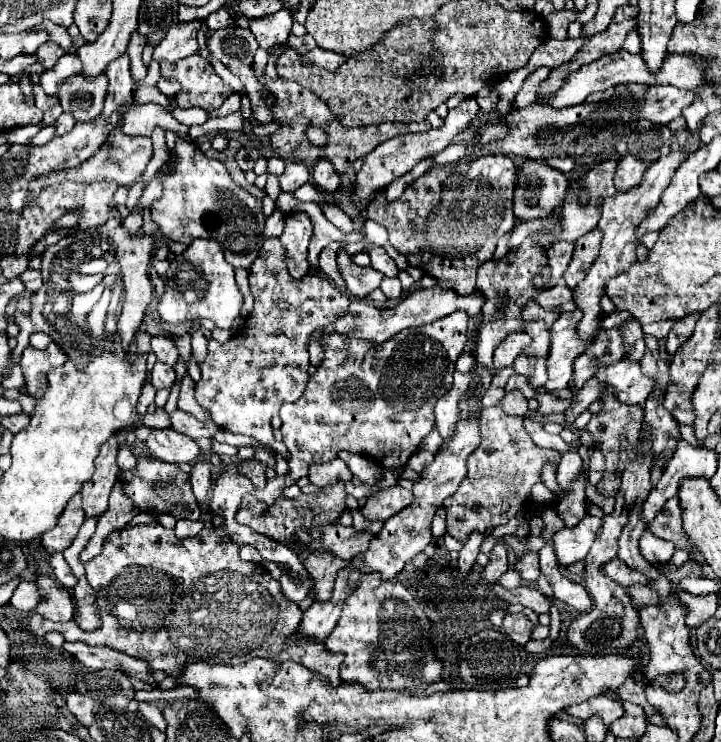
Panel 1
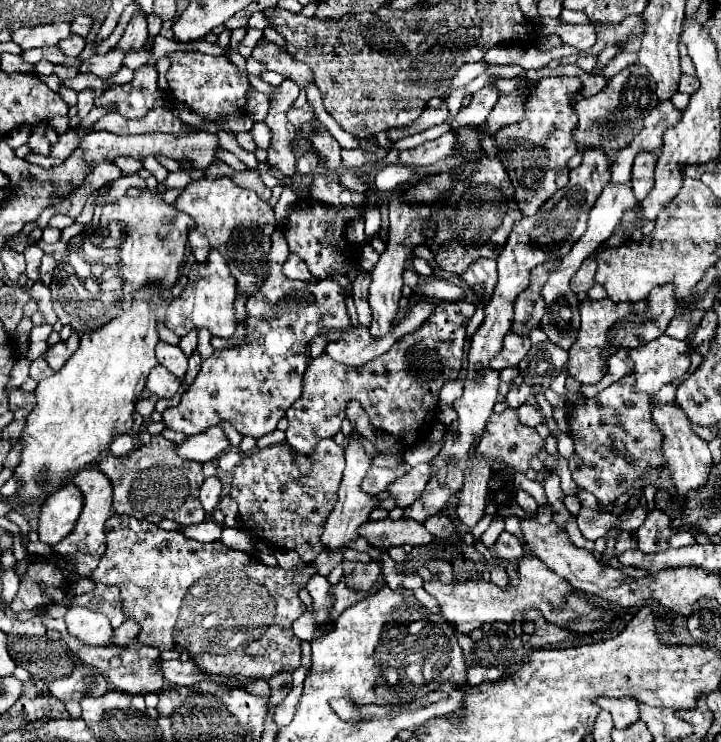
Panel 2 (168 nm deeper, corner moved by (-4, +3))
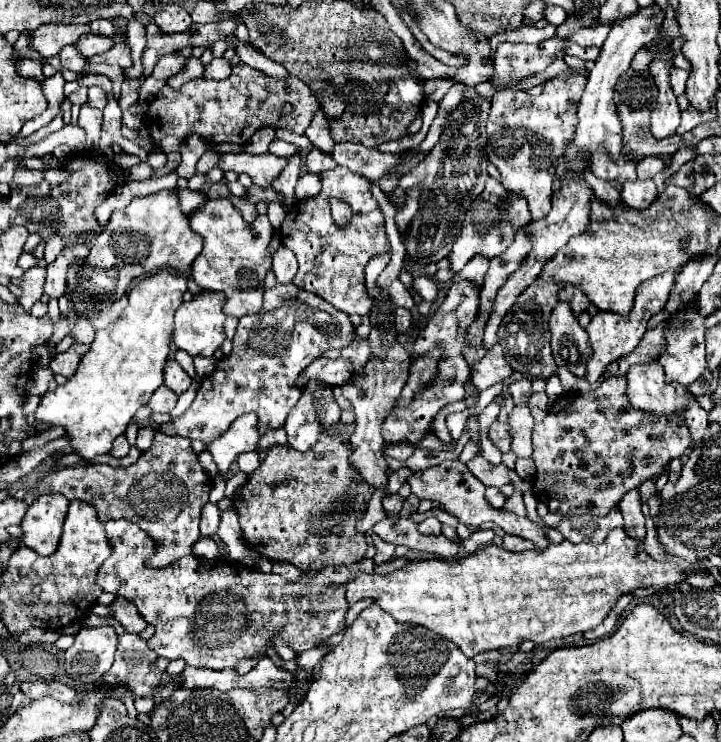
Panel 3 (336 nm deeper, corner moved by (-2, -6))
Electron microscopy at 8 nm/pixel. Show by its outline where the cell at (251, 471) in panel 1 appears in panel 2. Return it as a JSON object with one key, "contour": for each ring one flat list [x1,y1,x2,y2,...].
{"contour":[[333,439,319,441,313,455,307,455,311,461,309,473,301,473,297,469,295,455,297,451,287,443,253,451,235,467,231,497,239,505,243,527,255,541,271,543,281,551,297,551,303,563,311,563,321,551,325,551,325,545,321,543,321,529,333,511,345,459,343,447,339,447]]}

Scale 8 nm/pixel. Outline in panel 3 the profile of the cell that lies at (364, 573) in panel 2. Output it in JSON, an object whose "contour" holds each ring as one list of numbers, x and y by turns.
{"contour":[[109,520,105,532,113,554,97,574,97,584,103,592,127,598,137,606,145,622,155,626,149,646,157,656,183,658,191,666,211,670,237,668,241,660,267,658,267,646,273,646,275,634,281,634,293,652,303,652,319,640,343,632,349,610,345,586,357,572,375,572,375,562,361,558,355,564,323,568,313,578,303,576,289,582,279,574,263,574,227,558,207,560,193,554,165,568,151,568,145,566,145,560,155,554,157,544,139,526,127,520]]}

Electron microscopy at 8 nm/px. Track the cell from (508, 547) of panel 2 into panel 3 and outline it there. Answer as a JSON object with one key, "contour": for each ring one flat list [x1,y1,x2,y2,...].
{"contour":[[505,534,505,536,503,536,503,548,509,550,509,552,521,552,521,550,533,548,533,542,527,542,527,540,519,538,519,536,509,536,509,534]]}

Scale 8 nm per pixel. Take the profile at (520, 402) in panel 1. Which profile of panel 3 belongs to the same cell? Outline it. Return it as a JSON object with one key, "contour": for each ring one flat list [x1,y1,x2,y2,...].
{"contour":[[607,378,597,390,591,390,591,392,567,392,563,394,551,408,549,408,549,414,543,422,535,424,533,426,533,462,537,466,537,474,533,478,533,492,537,496,539,502,547,502,549,510,561,510,561,512,567,512,571,516,579,516,579,514,597,514,597,516,605,516,609,514,609,510,623,498,625,492,633,490,633,488,639,488,645,480,649,478,655,478,659,474,665,472,665,468,669,466,669,462,673,458,681,458,683,454,687,454,689,446,687,446,687,430,683,430,683,426,679,426,679,422,673,422,671,418,659,418,659,420,651,420,645,412,641,410,635,410,631,406,631,402,627,400,627,380,625,378]]}

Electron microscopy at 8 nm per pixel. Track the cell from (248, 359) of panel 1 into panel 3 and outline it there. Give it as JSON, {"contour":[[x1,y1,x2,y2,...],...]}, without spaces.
{"contour":[[293,284,291,290,295,290,295,296,279,300,273,310,261,308,257,314,239,320,227,362,219,362,215,372,203,378,193,404,183,416,159,426,163,434,211,442,211,438,223,434,223,430,245,412,257,414,261,434,265,434,267,426,275,430,285,424,289,410,303,392,297,388,301,372,315,358,323,356,323,352,341,350,353,340,349,314,339,312,319,296]]}

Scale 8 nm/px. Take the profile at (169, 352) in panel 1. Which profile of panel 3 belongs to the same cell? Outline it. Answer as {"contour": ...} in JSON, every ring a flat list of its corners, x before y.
{"contour":[[167,360,163,378,165,378,165,384,167,384,175,394,183,394,183,392,189,388,189,384,191,384,189,374,187,374,175,360]]}

